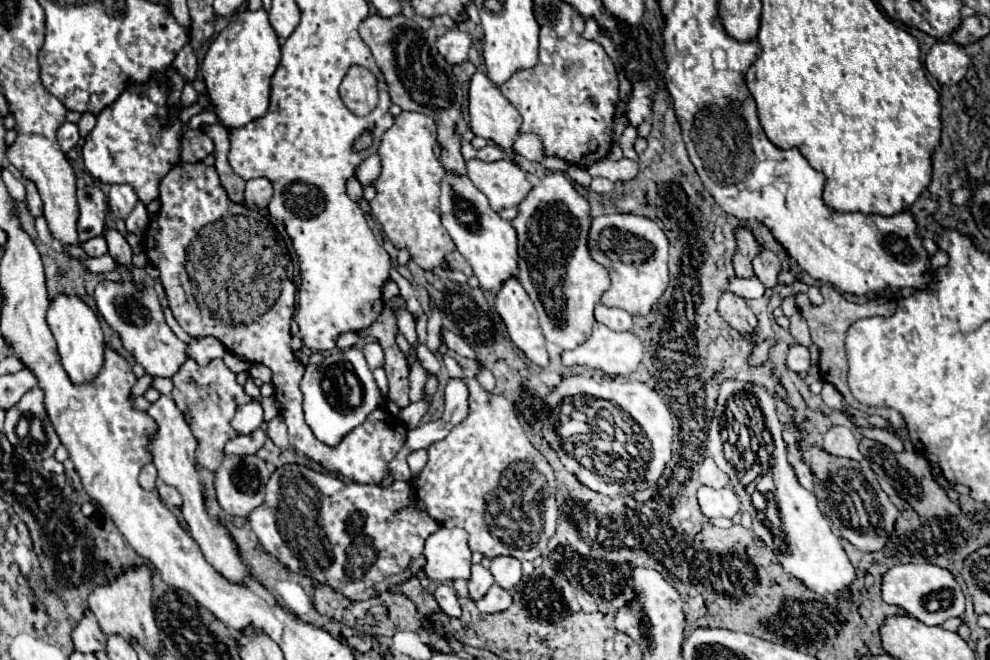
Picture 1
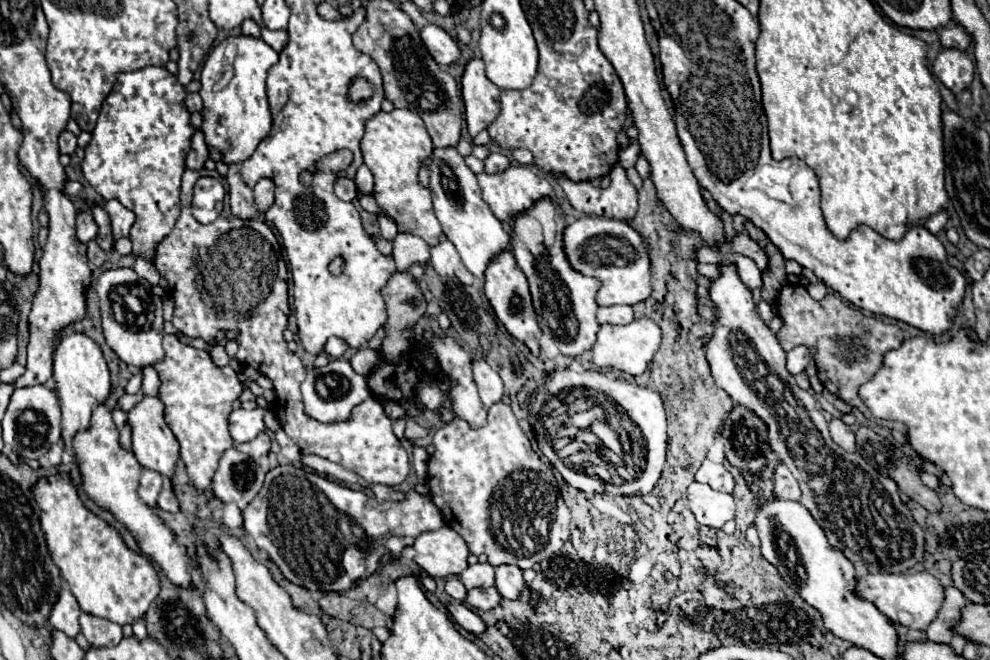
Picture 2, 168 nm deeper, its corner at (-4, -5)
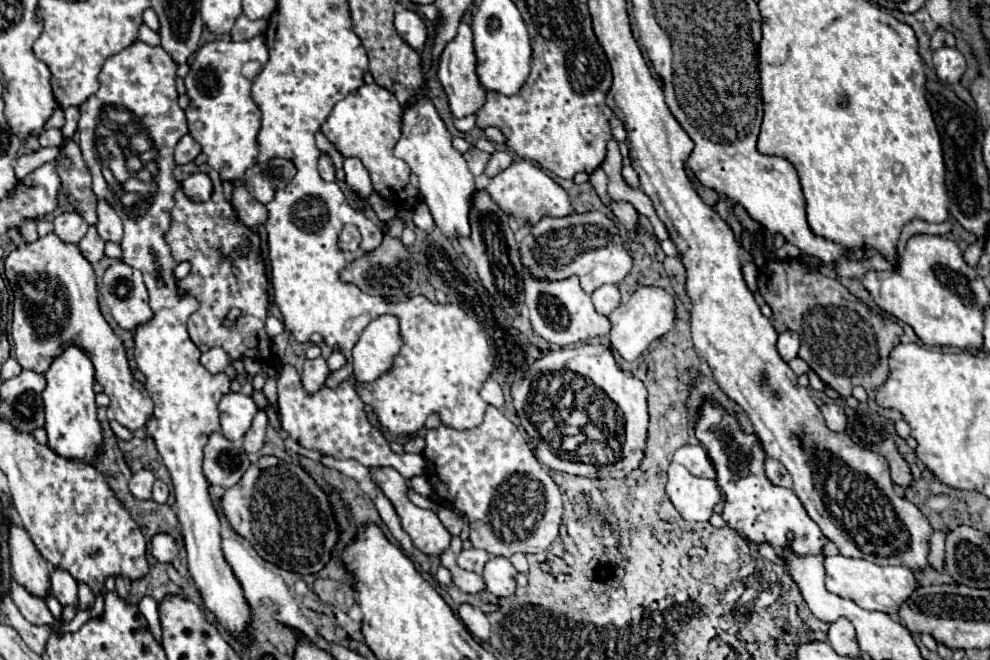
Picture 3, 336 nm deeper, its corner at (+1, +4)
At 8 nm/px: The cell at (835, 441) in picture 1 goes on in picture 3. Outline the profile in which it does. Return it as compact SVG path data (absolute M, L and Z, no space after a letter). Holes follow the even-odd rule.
M822 404L820 406L820 412L826 420L826 426L834 432L844 432L844 426L846 426L846 414L842 410L842 406L838 404Z

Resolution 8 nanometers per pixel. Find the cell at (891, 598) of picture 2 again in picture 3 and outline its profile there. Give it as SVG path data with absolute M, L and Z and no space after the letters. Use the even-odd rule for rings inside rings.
M834 554L834 556L824 558L824 568L826 568L828 592L854 600L858 606L866 610L880 610L890 616L896 616L900 604L906 598L910 598L910 594L918 588L918 582L912 570L906 566L878 566L862 558L846 558L842 554Z

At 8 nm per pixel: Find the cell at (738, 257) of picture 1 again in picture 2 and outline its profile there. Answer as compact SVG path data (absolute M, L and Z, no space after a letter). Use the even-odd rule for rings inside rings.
M703 189L701 193L703 193L703 199L705 199L705 203L707 203L709 211L711 211L713 215L717 215L717 217L723 221L725 241L727 241L727 243L731 243L739 233L743 233L743 231L745 231L745 219L743 219L741 215L731 215L731 213L727 213L727 211L723 211L723 209L715 203L715 199L711 199L711 195L709 195L709 191L707 191L707 189Z

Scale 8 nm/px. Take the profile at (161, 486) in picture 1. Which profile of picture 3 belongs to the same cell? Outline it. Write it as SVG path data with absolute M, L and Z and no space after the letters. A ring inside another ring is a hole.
M156 480L156 482L154 482L154 496L152 496L152 500L158 502L158 504L164 504L164 502L168 500L168 494L170 494L168 486L166 486L164 482Z

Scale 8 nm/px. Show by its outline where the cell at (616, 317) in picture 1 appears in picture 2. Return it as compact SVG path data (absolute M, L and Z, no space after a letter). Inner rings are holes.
M611 305L611 307L599 307L597 321L609 323L609 325L627 325L633 319L633 309L629 305Z

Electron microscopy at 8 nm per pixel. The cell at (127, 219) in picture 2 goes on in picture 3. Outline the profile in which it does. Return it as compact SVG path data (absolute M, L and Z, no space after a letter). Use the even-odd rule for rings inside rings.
M98 200L96 214L98 214L96 228L98 228L100 238L102 238L104 242L120 244L120 240L122 240L122 220L120 220L118 214L112 210L112 206L110 206L106 200Z

